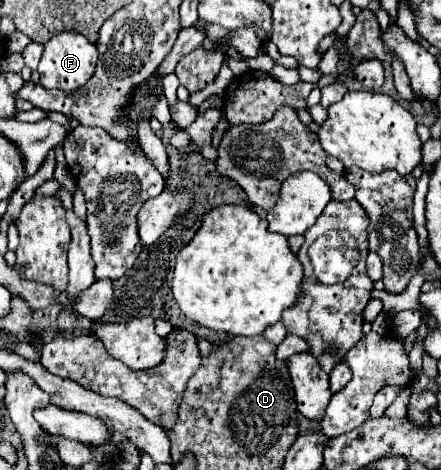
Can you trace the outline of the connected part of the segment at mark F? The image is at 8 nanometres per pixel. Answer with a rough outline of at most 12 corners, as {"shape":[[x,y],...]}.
{"shape":[[57,33],[39,63],[45,89],[73,91],[95,73],[97,47]]}

